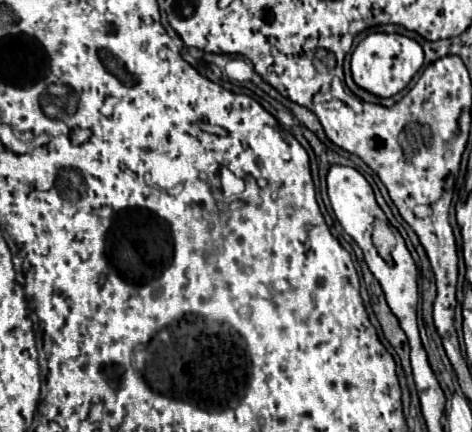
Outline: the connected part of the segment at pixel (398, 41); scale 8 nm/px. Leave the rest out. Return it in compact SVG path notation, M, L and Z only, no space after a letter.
M368 34L354 48L350 70L352 70L354 82L360 88L364 88L366 92L378 98L390 98L402 92L410 84L412 76L420 70L422 62L424 62L422 46L416 40L400 34Z

